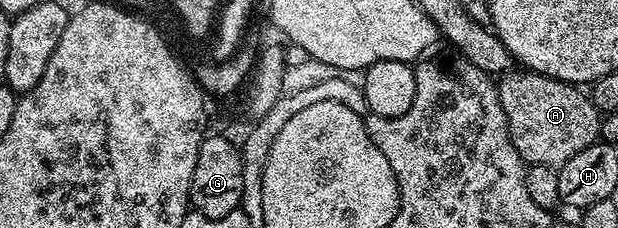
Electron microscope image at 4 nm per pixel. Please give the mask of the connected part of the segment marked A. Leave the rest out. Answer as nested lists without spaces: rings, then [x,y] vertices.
[[[512,70],[498,77],[497,87],[509,138],[524,165],[536,164],[558,170],[573,158],[573,154],[581,154],[581,150],[600,139],[601,114],[591,105],[590,95],[583,93],[582,96],[576,85],[536,72]]]

